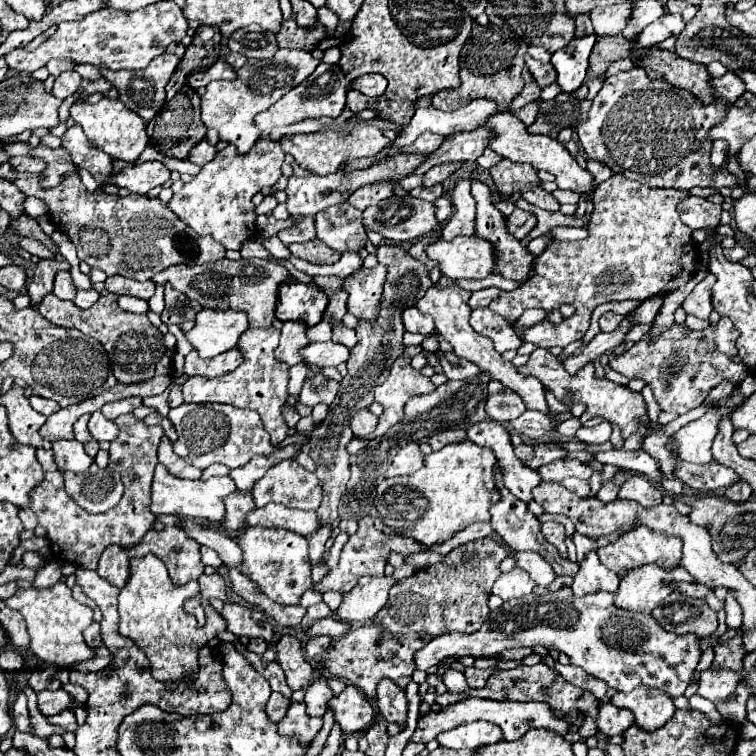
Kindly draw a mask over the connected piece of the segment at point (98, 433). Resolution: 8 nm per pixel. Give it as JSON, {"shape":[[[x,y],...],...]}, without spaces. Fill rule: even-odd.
{"shape":[[[93,412],[91,414],[91,420],[89,420],[89,432],[91,436],[101,442],[101,440],[115,440],[117,434],[119,434],[119,428],[115,426],[115,422],[111,420],[105,420],[101,412]]]}

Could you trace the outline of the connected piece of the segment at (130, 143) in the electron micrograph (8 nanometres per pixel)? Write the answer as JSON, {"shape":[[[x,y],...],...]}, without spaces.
{"shape":[[[101,98],[97,104],[79,102],[79,104],[71,106],[71,116],[83,128],[83,132],[87,134],[91,144],[95,148],[107,152],[113,160],[135,162],[149,142],[149,136],[145,132],[145,122],[141,118],[137,118],[137,114],[133,114],[131,110],[125,110],[125,106],[121,106],[121,100]]]}

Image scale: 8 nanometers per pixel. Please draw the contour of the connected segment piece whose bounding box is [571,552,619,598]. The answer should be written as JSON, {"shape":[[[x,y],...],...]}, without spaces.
{"shape":[[[589,552],[587,558],[581,562],[581,570],[577,572],[573,584],[571,584],[571,590],[573,594],[579,596],[585,596],[585,594],[591,594],[591,592],[615,592],[619,586],[619,576],[611,570],[607,570],[595,552]]]}

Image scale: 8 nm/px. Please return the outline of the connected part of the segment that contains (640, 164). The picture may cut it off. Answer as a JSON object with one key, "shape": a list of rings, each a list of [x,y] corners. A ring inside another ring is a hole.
{"shape":[[[633,68],[629,72],[619,72],[615,76],[609,76],[603,82],[599,94],[593,98],[593,106],[589,110],[587,122],[583,122],[577,128],[579,142],[589,160],[597,160],[609,166],[613,172],[625,174],[629,180],[641,178],[647,182],[649,188],[677,188],[677,190],[689,190],[693,186],[713,186],[717,190],[723,186],[735,188],[735,178],[727,170],[713,168],[709,162],[711,142],[707,140],[707,130],[709,126],[713,126],[713,122],[721,122],[729,104],[745,92],[745,82],[735,72],[729,70],[725,76],[715,78],[713,86],[717,86],[717,94],[721,94],[721,102],[703,104],[697,102],[693,94],[669,86],[665,80],[649,78],[643,68]]]}

